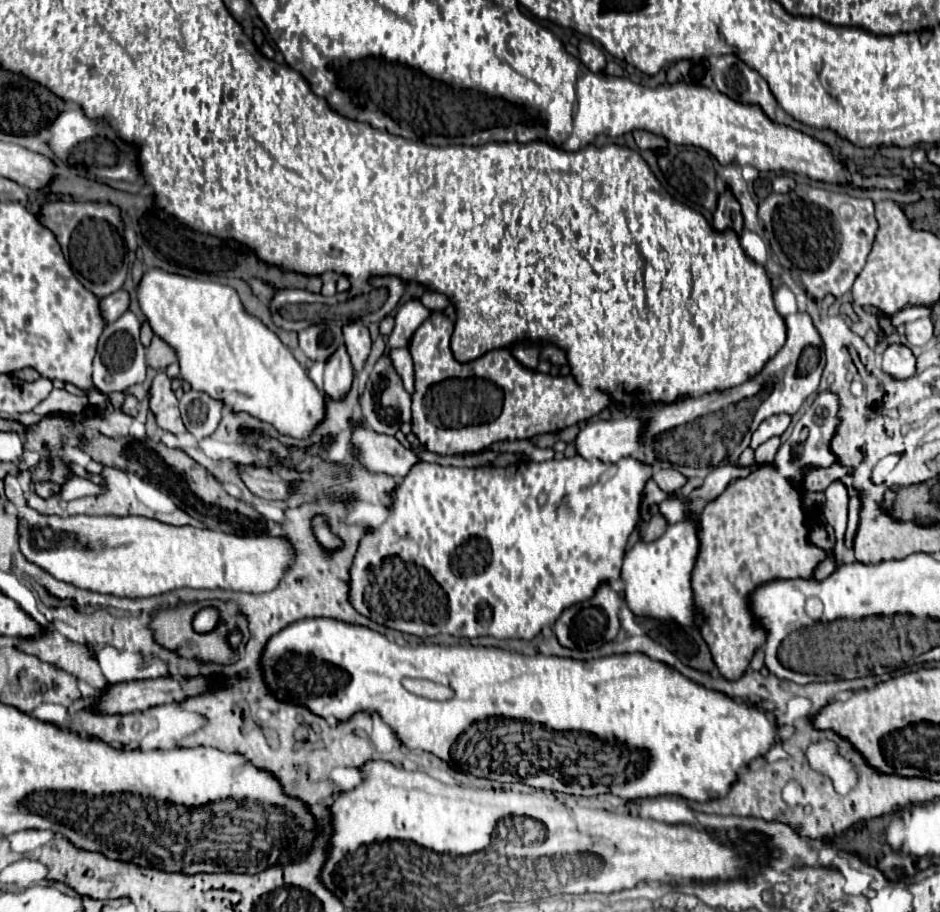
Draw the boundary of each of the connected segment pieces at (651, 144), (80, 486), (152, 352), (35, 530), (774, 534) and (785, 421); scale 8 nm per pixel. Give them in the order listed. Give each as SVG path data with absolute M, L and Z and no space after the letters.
M634 131L634 141L636 141L638 149L660 149L660 147L668 145L668 141L664 137L648 133L648 131Z
M72 477L72 481L64 483L64 493L60 493L60 497L70 501L70 499L78 499L86 495L102 495L102 493L106 493L104 485L96 485L82 477Z
M154 335L150 347L148 347L148 365L154 367L154 369L160 369L164 371L170 363L176 363L178 361L178 355L176 351L158 335Z
M16 471L4 477L4 489L8 501L18 511L20 521L20 549L28 561L40 565L52 577L72 583L80 589L116 595L116 597L152 597L164 595L172 589L228 589L242 593L266 593L274 591L284 573L296 561L296 547L288 537L236 537L214 529L198 529L192 525L168 525L148 517L112 517L112 515L74 515L74 517L42 517L30 509L24 499L24 489L16 477Z
M762 465L748 477L734 479L720 497L710 501L698 519L698 541L700 551L692 571L692 593L694 605L702 615L700 633L708 643L714 663L720 673L734 681L750 665L750 659L758 647L764 645L768 631L758 623L750 607L750 595L764 583L776 579L812 579L814 569L828 557L824 549L810 543L812 517L816 511L806 513L802 491L788 481L774 465Z
M772 415L770 419L762 421L760 427L756 429L754 437L752 437L752 449L758 449L758 445L762 445L764 441L768 441L770 437L776 437L780 433L784 433L790 425L790 417L788 415Z

